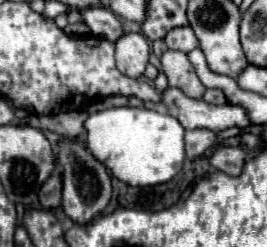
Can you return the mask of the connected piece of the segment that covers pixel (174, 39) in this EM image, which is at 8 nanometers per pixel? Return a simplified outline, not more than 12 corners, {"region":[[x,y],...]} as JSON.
{"region":[[189,26],[173,28],[163,38],[167,48],[191,52],[197,38]]}

